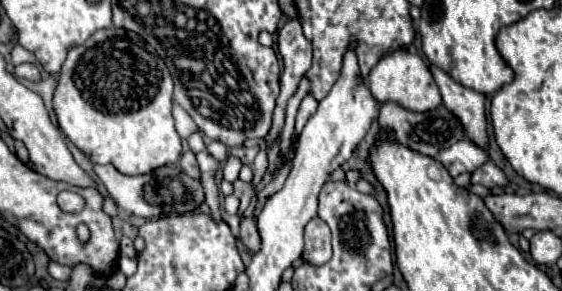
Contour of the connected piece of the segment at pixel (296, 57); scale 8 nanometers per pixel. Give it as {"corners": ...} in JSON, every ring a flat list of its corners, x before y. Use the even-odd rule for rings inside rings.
{"corners":[[298,18,286,22,278,30,276,48,278,48,278,56,282,58,284,68,282,68,282,80,280,80,280,96,278,96,276,110,274,110,274,124,266,138,268,144,276,140,280,128,284,126,286,102,296,92,298,82,302,80,304,72,310,68,310,62,312,62,312,50,310,50,308,40,302,34,302,26]]}

